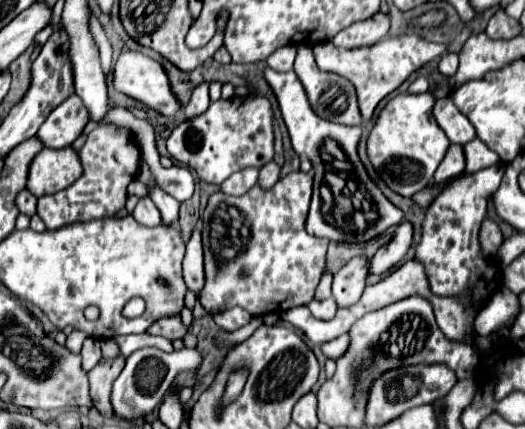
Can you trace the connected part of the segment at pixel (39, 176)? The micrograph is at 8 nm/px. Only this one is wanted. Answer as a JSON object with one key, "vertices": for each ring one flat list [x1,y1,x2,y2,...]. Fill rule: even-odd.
{"vertices":[[41,149,29,165,27,189,35,197,67,189,83,173,79,155,71,149]]}

